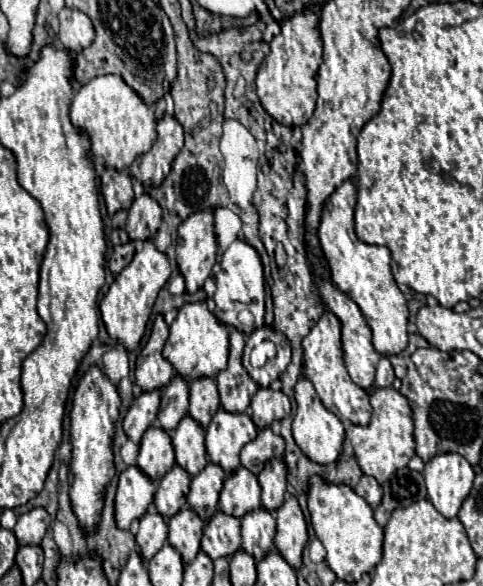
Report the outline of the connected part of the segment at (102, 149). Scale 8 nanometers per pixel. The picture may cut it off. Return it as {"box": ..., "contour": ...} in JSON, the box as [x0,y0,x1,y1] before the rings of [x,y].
{"box":[71,74,157,170],"contour":[[[117,74],[95,76],[77,90],[71,102],[71,122],[89,134],[93,156],[105,158],[105,164],[115,170],[127,170],[157,138],[157,120],[151,106]]]}

